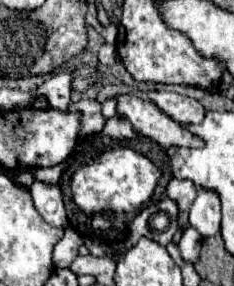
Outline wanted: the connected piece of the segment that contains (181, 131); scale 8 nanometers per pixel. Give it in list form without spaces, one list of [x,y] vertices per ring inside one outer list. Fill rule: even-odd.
[[[123,94],[117,96],[117,110],[133,124],[135,132],[153,138],[163,148],[171,148],[171,146],[201,148],[205,144],[195,134],[189,134],[189,130],[185,130],[185,124],[161,112],[159,106],[153,104],[151,100],[143,102],[135,96]]]

